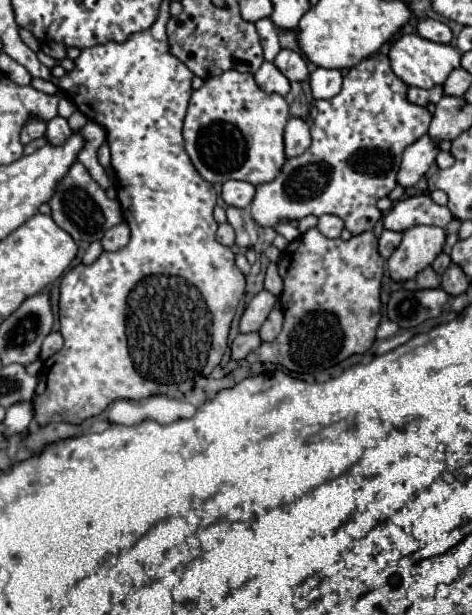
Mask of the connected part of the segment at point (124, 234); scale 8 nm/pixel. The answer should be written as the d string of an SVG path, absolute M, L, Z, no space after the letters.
M121 222L121 224L117 224L115 228L109 228L109 230L105 232L105 236L101 238L101 244L103 244L105 250L115 252L115 250L121 250L121 248L129 242L129 236L131 236L131 232L129 232L127 224Z

